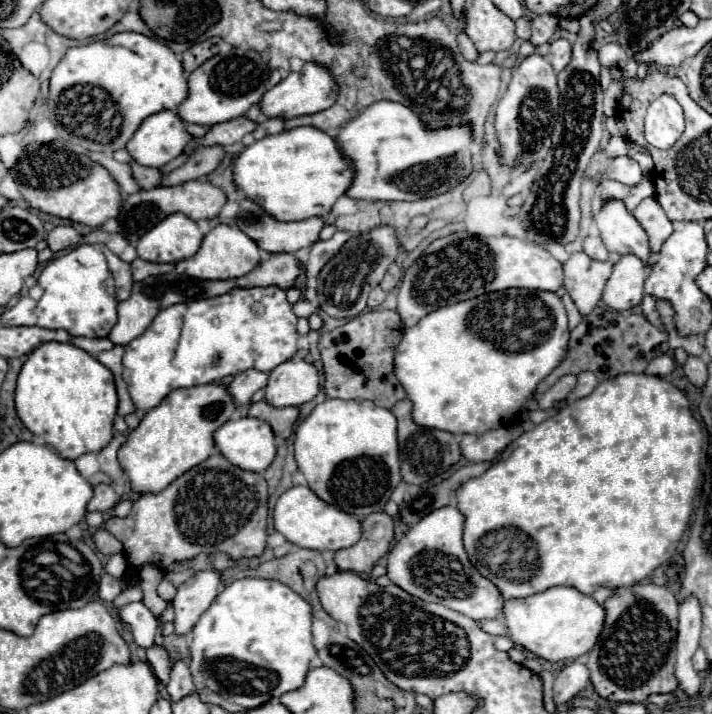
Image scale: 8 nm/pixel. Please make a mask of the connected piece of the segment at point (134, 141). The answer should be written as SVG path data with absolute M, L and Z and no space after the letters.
M161 110L145 118L137 134L133 134L129 140L127 150L135 162L161 168L167 162L175 160L191 142L191 138L193 136L187 132L177 112Z

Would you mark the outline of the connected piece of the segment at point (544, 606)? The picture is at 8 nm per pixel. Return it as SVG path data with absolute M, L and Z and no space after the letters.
M555 586L541 594L505 602L505 624L515 644L549 662L577 660L593 650L605 626L605 606L575 588Z

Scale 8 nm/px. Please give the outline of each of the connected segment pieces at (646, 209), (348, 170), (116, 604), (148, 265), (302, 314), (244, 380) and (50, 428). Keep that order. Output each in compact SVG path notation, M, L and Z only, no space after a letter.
M645 198L635 210L633 216L643 226L643 230L649 236L651 252L659 252L665 240L671 234L671 220L665 216L661 204L655 198Z
M301 126L247 146L235 160L233 176L247 198L263 206L273 218L291 222L331 212L333 204L351 188L355 170L335 138L315 126Z
M131 586L131 588L127 588L127 590L123 590L111 604L113 604L113 608L115 610L121 610L125 604L129 604L129 602L135 602L135 600L141 600L143 598L143 592L141 592L141 588L139 586Z
M135 258L135 260L131 262L131 266L133 266L133 280L135 280L135 282L145 280L147 276L167 274L167 272L173 272L173 270L175 270L173 264L157 264L157 262L141 260L141 258Z
M299 300L293 304L293 312L299 316L299 318L309 318L311 314L315 314L319 308L307 300Z
M245 370L241 374L237 374L231 384L229 384L229 392L233 394L233 398L237 398L237 406L243 406L243 404L249 404L251 396L265 388L267 386L267 380L269 380L269 374L267 372L261 372L261 370Z
M45 342L27 356L17 378L15 404L17 414L25 422L25 426L35 436L43 436L45 442L51 444L63 458L77 460L87 452L99 452L113 438L113 422L117 416L117 390L113 374L97 358L93 358L91 354L73 344Z

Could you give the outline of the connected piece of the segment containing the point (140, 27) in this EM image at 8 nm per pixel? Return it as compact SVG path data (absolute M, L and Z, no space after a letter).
M133 6L133 10L129 10L115 26L113 26L113 34L117 32L141 32L141 34L149 34L151 38L155 36L153 30L143 22L143 18L139 16L139 6Z

